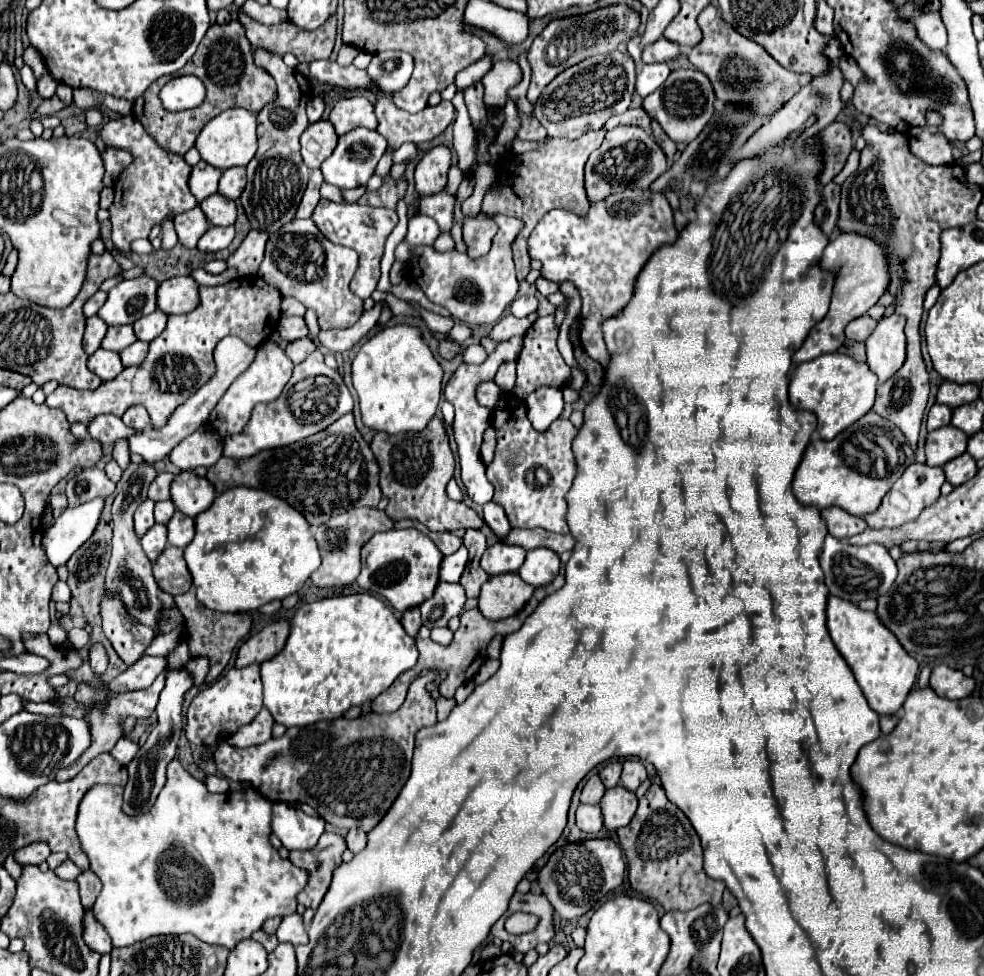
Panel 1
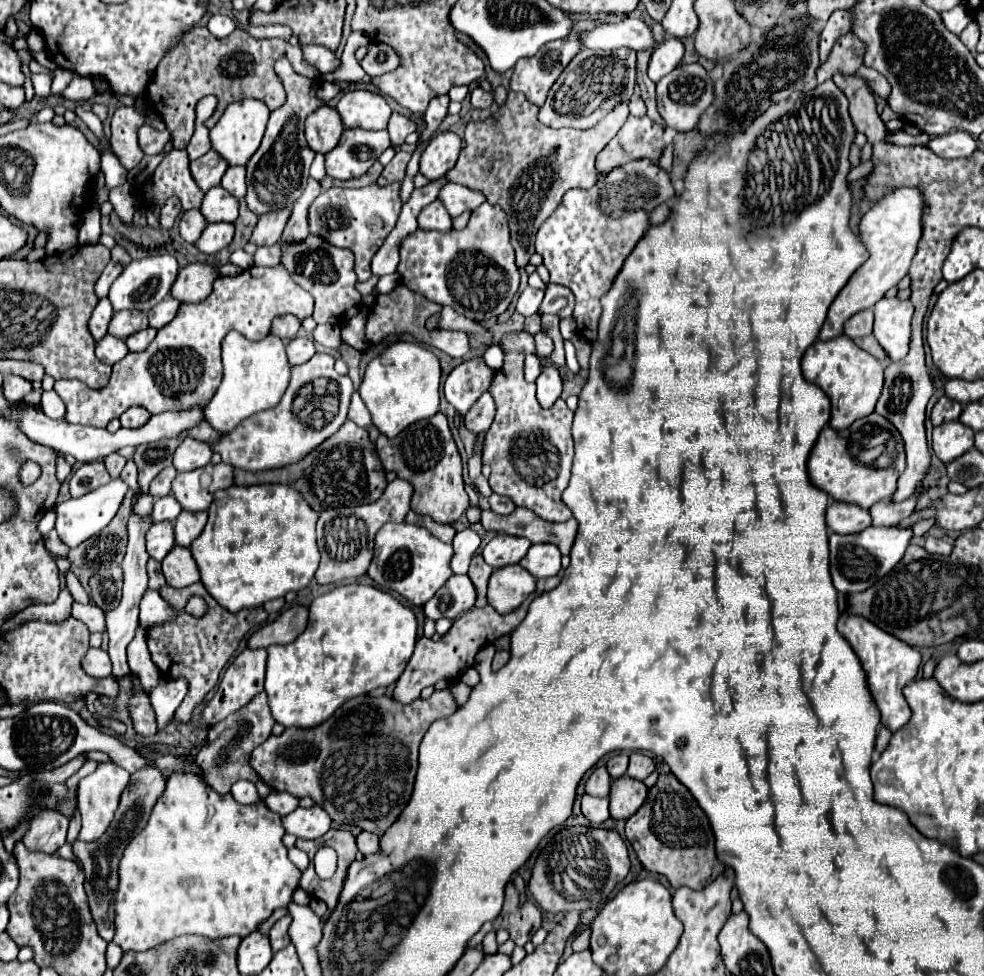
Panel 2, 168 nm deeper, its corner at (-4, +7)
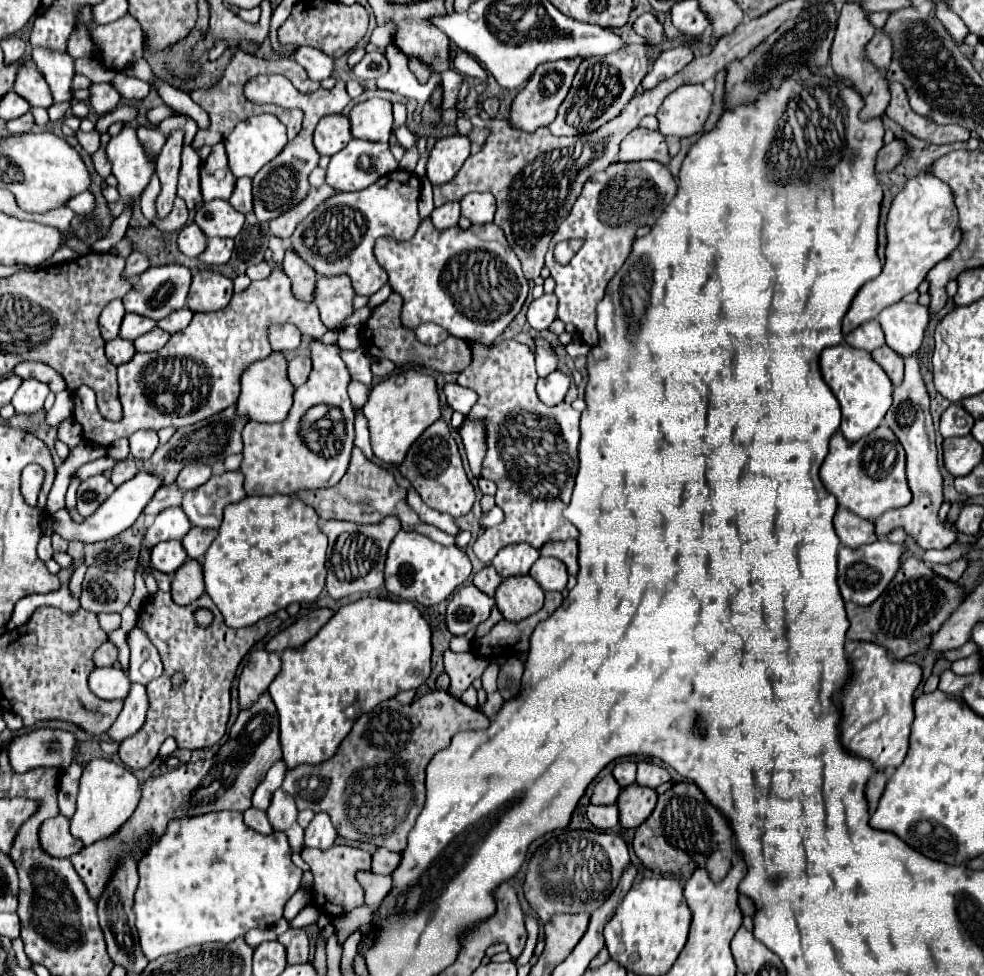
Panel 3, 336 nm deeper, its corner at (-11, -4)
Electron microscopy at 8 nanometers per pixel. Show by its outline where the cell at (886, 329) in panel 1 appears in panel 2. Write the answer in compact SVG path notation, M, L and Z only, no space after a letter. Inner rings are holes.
M883 297L873 307L873 313L875 313L873 327L875 339L879 341L879 345L883 347L891 361L901 361L909 353L911 317L913 317L911 301Z

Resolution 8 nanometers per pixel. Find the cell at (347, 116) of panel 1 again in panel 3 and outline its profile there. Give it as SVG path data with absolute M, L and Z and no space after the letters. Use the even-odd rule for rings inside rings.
M370 98L356 104L350 114L352 136L370 142L388 142L392 132L392 104L382 98Z

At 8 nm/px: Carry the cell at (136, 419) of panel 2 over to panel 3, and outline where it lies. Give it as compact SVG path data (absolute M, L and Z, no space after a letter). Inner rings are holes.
M142 430L136 432L134 436L130 436L130 454L136 460L148 460L158 448L158 434L150 432L150 430Z

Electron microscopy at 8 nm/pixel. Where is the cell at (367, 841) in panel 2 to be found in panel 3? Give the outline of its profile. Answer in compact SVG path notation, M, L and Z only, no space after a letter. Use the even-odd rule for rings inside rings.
M376 850L374 852L374 856L372 856L372 872L374 874L384 874L384 876L390 876L396 868L398 868L398 864L400 864L400 860L402 860L402 856L400 854L396 854L396 852L390 852L390 850Z

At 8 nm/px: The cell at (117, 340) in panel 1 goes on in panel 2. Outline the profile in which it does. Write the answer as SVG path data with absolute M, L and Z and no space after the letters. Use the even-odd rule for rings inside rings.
M123 311L123 313L113 315L113 319L109 323L109 335L125 339L125 337L129 337L129 335L133 335L145 327L147 327L147 315L145 313Z

